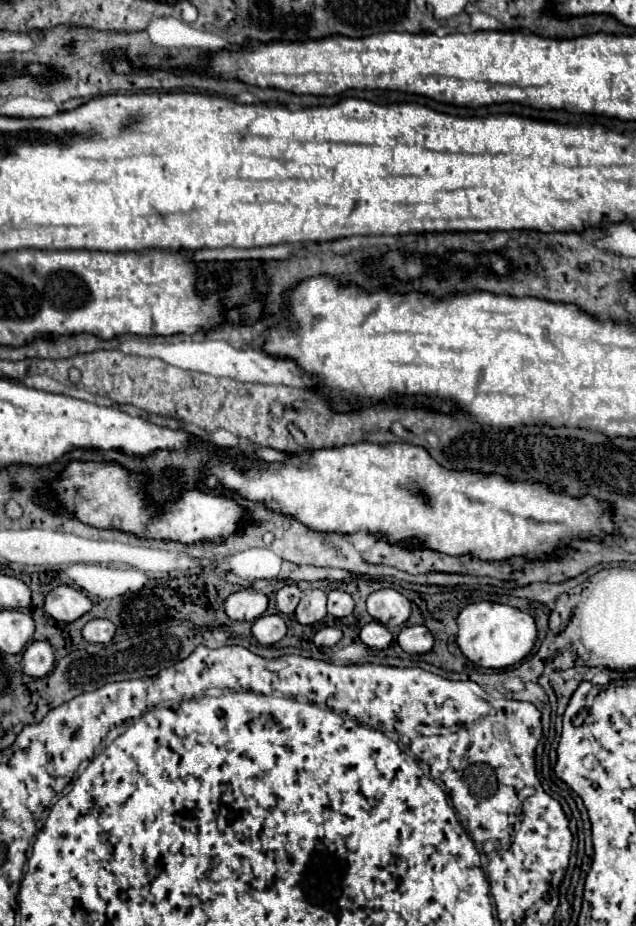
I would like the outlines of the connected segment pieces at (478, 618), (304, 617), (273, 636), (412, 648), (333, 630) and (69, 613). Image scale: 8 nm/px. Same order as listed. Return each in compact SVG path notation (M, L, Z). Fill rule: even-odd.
M472 603L458 615L458 647L476 665L484 669L506 669L522 661L536 643L536 623L530 613L500 603Z
M312 589L300 599L296 619L302 625L312 625L322 621L324 617L326 617L326 593L322 589Z
M262 615L252 623L252 635L262 645L274 645L286 635L286 623L280 615Z
M412 625L412 627L406 627L400 631L398 645L410 655L420 655L420 653L428 653L432 649L434 637L424 625Z
M324 627L314 635L316 647L332 647L342 639L342 631L338 627Z
M60 585L52 593L46 595L44 609L56 621L70 623L70 621L76 621L78 617L82 617L84 613L88 613L92 609L92 601L80 589Z

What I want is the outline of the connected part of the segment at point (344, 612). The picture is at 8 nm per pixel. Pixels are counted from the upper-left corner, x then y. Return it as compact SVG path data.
M332 591L328 595L328 613L334 617L348 617L354 609L354 599L346 591Z

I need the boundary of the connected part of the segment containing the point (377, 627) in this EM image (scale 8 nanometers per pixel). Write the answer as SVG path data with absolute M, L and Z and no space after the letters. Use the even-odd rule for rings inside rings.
M372 621L372 623L368 623L366 627L362 627L360 639L362 639L370 649L386 649L386 647L390 645L390 641L392 641L392 635L390 635L390 631L388 631L382 623Z

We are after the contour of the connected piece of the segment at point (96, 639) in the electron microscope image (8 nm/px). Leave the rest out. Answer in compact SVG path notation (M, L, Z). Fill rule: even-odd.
M92 619L82 629L82 635L88 643L110 643L114 633L116 633L116 627L108 619Z

